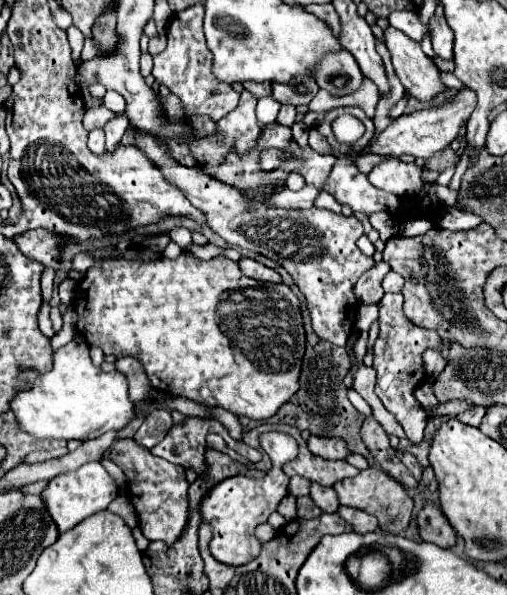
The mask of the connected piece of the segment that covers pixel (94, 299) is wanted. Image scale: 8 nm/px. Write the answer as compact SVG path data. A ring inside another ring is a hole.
M183 252L177 260L169 260L165 256L157 258L155 262L143 262L143 260L123 260L123 258L113 258L113 260L99 260L87 276L79 282L77 286L77 298L75 298L75 308L79 314L77 322L77 332L87 340L89 346L99 346L105 354L113 354L117 358L123 356L133 356L137 358L149 376L149 382L155 390L167 392L171 396L185 396L195 402L205 402L209 406L219 406L225 408L237 416L247 416L251 420L267 420L277 414L277 410L291 400L291 396L299 390L299 374L301 374L301 362L305 354L305 328L303 328L303 316L299 310L299 298L285 286L285 284L269 284L269 282L257 282L247 278L239 264L229 260L229 258L213 258L209 262L203 262L195 258L191 252Z

